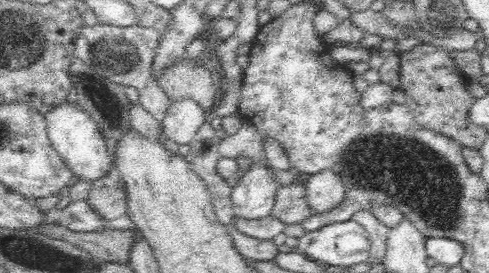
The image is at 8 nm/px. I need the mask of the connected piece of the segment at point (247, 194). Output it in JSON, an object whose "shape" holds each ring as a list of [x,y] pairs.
{"shape":[[[253,163],[232,189],[233,216],[260,220],[271,214],[279,184],[270,169]]]}

